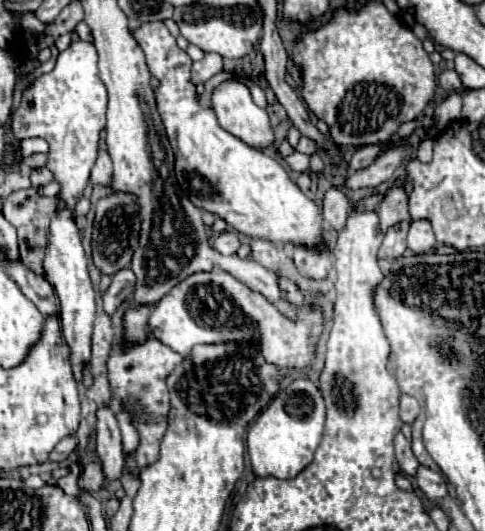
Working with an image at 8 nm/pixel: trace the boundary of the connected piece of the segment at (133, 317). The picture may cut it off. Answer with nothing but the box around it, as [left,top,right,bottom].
[124,305,152,343]

